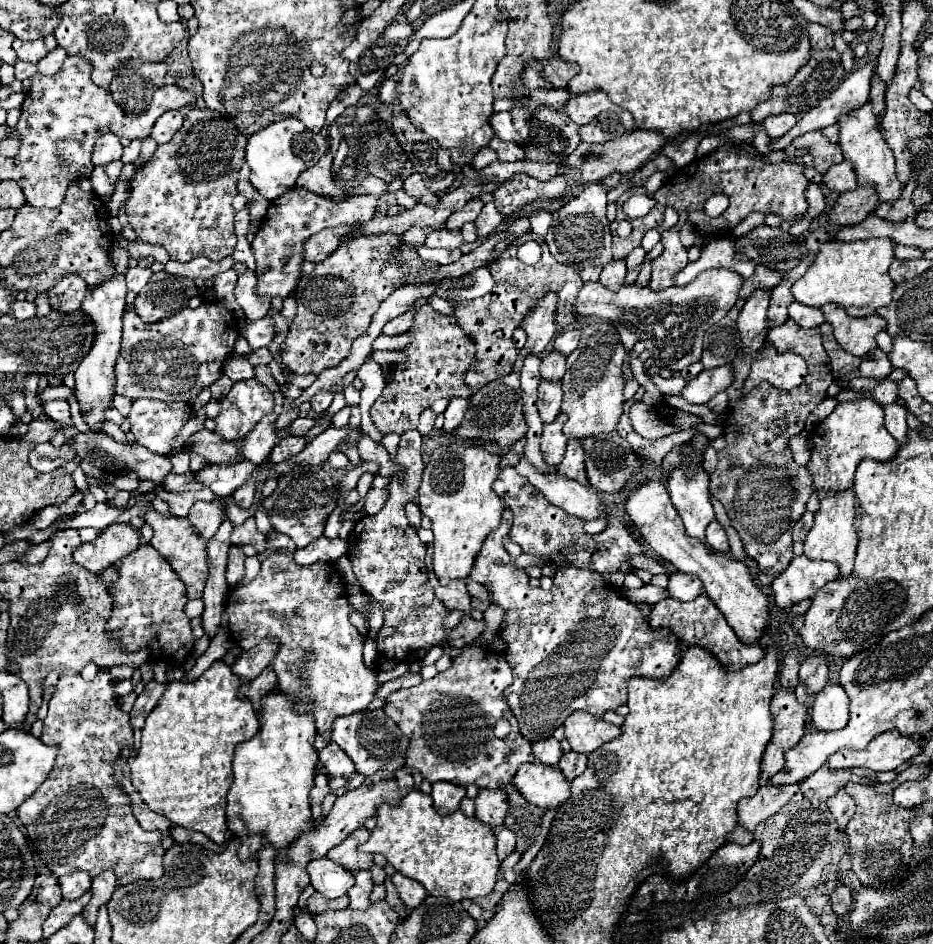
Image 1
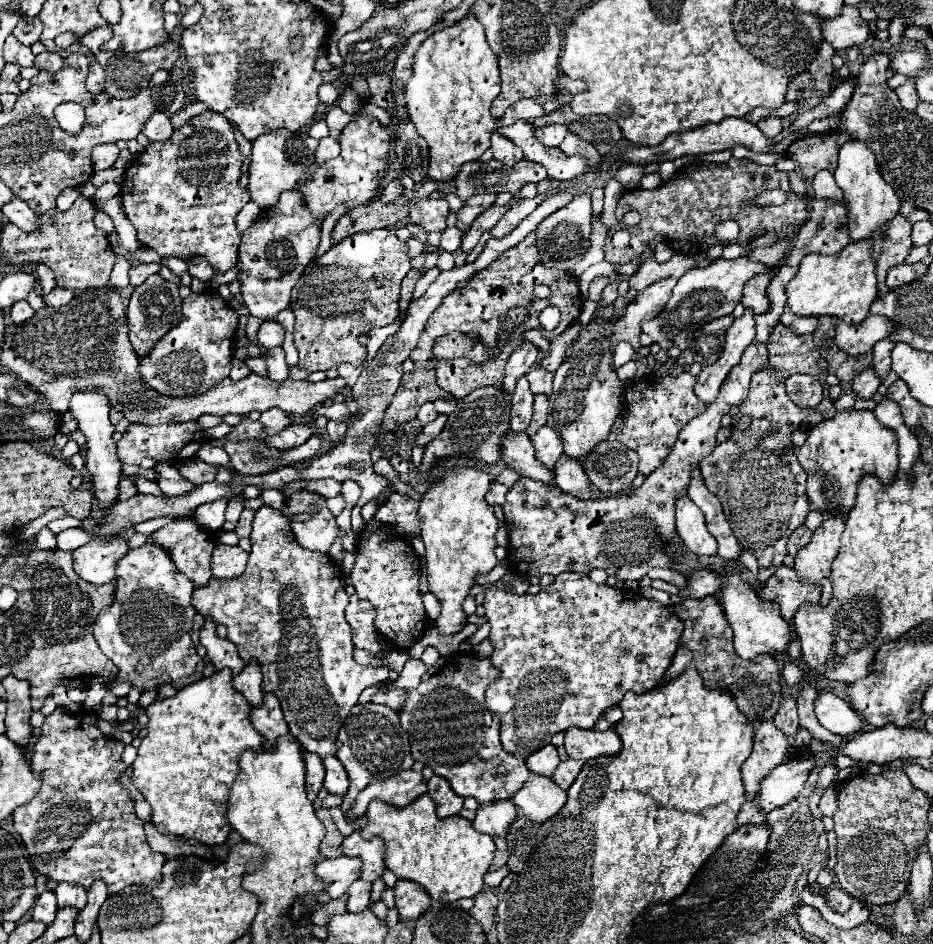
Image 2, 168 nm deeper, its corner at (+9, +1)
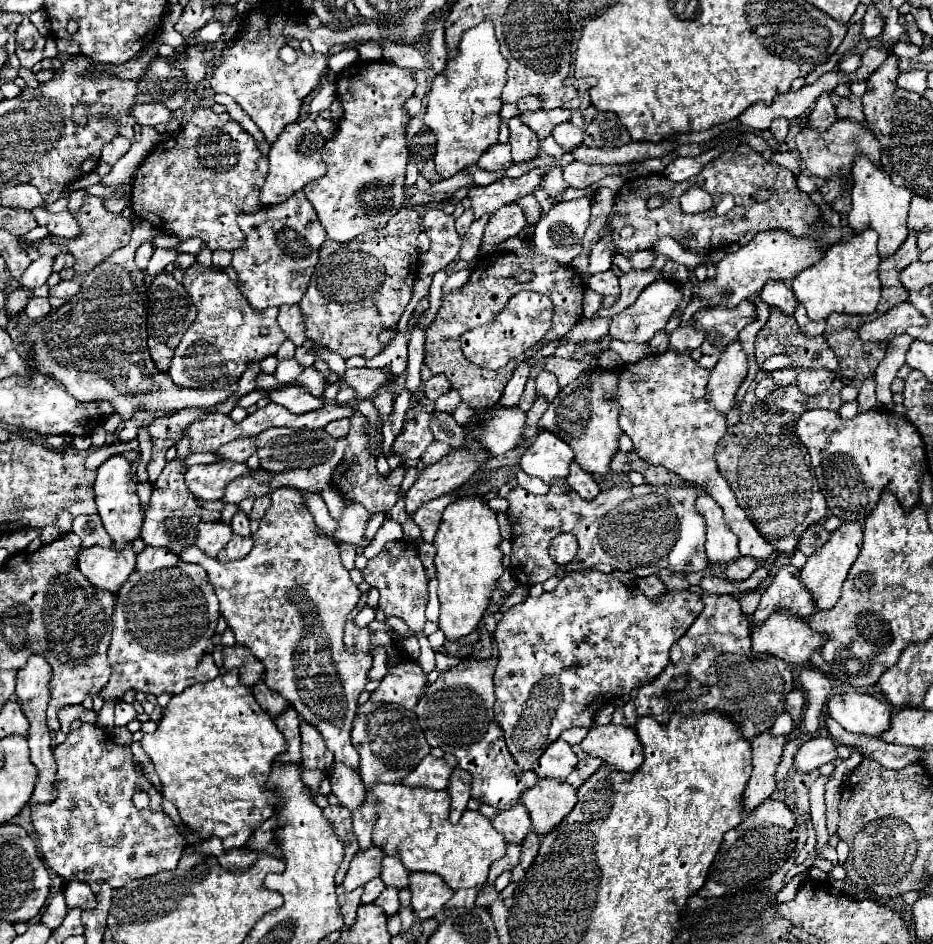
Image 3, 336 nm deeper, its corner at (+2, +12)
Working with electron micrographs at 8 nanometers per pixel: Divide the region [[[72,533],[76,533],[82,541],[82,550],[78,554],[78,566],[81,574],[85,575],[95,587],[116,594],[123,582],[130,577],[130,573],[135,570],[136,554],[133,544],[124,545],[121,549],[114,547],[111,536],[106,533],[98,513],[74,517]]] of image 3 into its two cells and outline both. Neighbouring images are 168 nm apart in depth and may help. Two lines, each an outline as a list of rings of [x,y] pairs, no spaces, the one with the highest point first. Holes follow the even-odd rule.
[[[98,513],[74,517],[72,533],[76,533],[78,537],[81,538],[82,548],[88,548],[93,545],[104,548],[113,546],[111,536],[106,533],[106,529]]]
[[[133,544],[122,546],[121,549],[93,545],[82,548],[78,554],[78,566],[81,574],[97,588],[116,594],[130,573],[134,572],[136,554]]]

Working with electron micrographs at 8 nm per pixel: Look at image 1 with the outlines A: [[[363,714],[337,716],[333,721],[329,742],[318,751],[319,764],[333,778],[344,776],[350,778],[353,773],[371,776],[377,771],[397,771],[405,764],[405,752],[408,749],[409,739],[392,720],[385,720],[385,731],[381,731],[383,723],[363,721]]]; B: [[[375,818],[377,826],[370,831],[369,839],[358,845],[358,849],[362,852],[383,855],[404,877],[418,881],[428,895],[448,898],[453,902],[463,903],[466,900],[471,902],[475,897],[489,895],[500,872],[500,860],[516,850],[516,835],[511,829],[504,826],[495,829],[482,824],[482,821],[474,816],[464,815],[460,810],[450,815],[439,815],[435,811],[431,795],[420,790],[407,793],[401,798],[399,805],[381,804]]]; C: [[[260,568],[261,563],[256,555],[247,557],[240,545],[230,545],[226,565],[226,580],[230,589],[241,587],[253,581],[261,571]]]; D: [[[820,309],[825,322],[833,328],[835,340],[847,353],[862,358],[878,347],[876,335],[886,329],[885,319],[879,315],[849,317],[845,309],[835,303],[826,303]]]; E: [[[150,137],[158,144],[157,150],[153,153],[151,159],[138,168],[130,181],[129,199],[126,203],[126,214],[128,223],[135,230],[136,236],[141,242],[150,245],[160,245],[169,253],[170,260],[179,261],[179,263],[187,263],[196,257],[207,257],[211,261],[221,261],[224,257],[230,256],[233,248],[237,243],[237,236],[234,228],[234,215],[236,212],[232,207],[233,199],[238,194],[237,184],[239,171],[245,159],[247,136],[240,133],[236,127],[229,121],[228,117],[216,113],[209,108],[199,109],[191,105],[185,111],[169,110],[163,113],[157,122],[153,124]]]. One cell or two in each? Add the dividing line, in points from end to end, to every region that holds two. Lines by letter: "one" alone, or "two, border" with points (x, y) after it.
A: two, border (329, 741), (332, 740), (349, 757), (355, 771)
B: two, border (495, 829), (495, 852), (500, 859)
C: two, border (246, 556), (243, 564), (243, 577), (238, 583), (230, 587)
D: one
E: two, border (184, 111), (181, 125), (174, 132), (171, 139), (158, 145)

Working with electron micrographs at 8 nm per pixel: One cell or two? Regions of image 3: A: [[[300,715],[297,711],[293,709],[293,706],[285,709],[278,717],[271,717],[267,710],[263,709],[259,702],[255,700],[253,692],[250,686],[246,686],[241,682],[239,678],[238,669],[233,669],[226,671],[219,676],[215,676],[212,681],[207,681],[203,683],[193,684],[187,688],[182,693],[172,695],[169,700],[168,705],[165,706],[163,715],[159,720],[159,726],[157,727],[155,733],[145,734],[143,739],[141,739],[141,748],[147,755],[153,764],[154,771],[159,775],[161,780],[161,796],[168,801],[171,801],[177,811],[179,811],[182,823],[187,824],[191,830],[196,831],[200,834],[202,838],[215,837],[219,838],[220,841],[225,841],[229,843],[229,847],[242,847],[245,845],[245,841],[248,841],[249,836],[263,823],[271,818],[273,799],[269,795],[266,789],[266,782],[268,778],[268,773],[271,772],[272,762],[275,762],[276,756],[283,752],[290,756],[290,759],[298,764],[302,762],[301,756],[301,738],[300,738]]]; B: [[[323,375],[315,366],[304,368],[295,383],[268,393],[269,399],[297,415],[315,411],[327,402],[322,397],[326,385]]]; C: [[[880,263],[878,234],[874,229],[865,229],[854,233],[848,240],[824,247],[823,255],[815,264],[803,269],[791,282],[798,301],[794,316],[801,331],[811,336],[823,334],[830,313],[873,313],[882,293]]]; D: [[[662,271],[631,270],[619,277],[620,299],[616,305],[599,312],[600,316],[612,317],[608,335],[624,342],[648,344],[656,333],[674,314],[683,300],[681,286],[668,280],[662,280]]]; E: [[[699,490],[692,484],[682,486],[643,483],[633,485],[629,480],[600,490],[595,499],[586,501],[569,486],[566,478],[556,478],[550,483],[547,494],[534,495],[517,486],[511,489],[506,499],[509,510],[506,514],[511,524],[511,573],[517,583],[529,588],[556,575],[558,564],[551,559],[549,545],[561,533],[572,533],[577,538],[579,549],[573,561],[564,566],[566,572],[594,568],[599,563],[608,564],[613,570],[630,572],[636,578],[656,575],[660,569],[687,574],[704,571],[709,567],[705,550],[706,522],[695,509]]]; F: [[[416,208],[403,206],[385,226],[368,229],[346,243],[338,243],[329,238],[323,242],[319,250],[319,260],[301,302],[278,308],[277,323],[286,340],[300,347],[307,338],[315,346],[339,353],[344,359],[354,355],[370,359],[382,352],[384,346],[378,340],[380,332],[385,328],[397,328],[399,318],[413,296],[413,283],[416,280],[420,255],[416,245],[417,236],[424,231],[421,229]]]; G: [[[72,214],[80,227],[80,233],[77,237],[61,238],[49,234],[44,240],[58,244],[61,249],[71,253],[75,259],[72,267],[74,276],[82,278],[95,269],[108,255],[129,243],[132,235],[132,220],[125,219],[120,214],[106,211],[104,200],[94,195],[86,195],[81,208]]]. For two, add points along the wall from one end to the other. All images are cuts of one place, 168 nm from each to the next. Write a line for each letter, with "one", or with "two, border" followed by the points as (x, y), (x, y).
A: two, border (274, 718), (273, 720), (278, 730), (284, 737), (286, 743), (285, 751)
B: two, border (294, 383), (304, 388), (313, 396), (322, 397)
C: two, border (798, 302), (803, 306), (806, 314), (811, 319), (823, 318), (825, 320)
D: two, border (660, 279), (652, 280), (629, 306), (621, 309), (612, 318)
E: one
F: two, border (298, 304), (303, 331), (306, 337)
G: one

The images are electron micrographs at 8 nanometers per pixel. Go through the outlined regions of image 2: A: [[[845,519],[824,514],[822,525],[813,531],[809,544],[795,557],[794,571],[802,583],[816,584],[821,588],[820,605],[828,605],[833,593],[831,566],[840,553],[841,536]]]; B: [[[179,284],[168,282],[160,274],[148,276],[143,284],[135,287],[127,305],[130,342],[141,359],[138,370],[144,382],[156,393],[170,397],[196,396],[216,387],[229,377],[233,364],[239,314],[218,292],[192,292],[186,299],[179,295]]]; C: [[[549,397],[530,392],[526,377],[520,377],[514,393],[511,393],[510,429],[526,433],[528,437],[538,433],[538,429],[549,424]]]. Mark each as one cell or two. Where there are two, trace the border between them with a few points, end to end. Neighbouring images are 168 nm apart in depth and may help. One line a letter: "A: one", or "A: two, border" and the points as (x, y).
A: one
B: two, border (183, 300), (181, 303), (182, 317), (153, 346), (148, 354), (141, 359)
C: two, border (535, 395), (532, 401), (531, 417), (525, 432)

